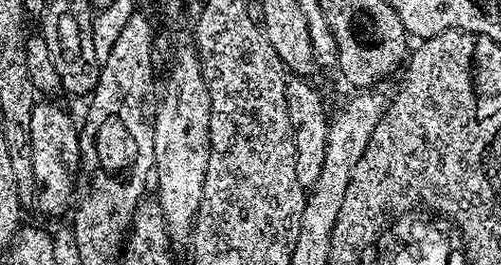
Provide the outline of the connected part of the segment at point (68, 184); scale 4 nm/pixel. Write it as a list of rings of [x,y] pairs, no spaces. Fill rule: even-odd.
[[[41,99],[34,104],[31,111],[31,167],[33,168],[33,195],[31,201],[32,204],[37,204],[39,212],[46,213],[49,217],[59,216],[65,204],[67,204],[66,207],[70,204],[75,189],[75,178],[78,176],[81,163],[81,139],[78,126],[76,124],[73,126],[72,119],[59,106],[53,104],[57,103],[49,99]]]

